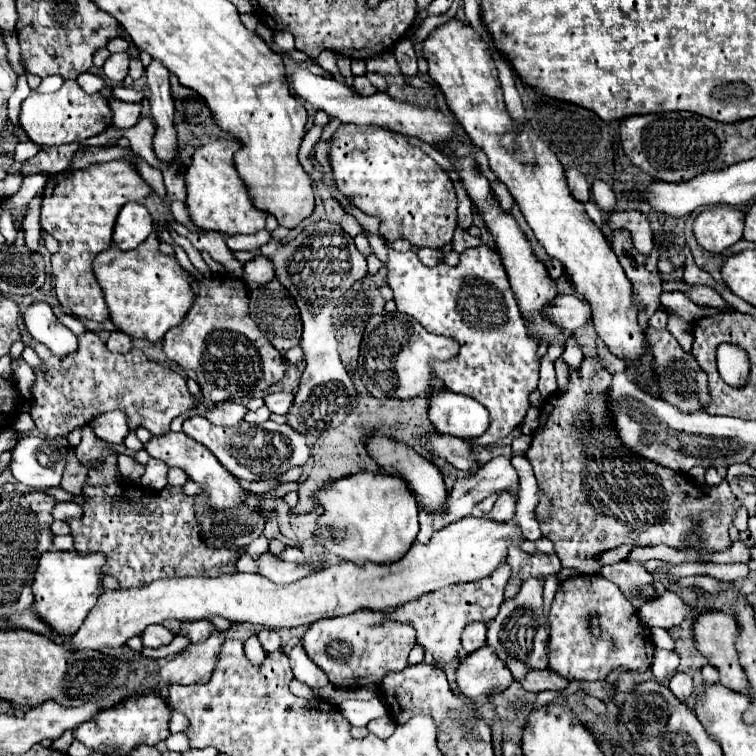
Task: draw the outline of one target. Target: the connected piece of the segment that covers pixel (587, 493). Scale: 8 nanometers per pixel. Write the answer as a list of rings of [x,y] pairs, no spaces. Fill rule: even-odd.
[[[585,356],[579,370],[569,370],[569,384],[565,386],[565,390],[559,390],[557,394],[545,400],[539,416],[539,428],[537,432],[533,432],[533,442],[525,452],[525,458],[531,462],[535,470],[539,488],[551,502],[549,516],[535,516],[535,520],[539,522],[541,534],[555,544],[555,552],[563,568],[573,568],[581,574],[595,572],[595,556],[611,550],[611,542],[637,546],[667,544],[671,548],[685,550],[683,540],[691,530],[695,530],[703,540],[695,548],[709,552],[727,550],[731,546],[727,530],[733,524],[735,516],[735,510],[731,506],[735,502],[735,496],[729,484],[723,480],[719,486],[709,488],[709,494],[705,494],[699,490],[695,482],[681,478],[681,474],[671,472],[669,468],[663,468],[651,460],[643,460],[643,456],[635,456],[635,452],[625,448],[611,428],[613,414],[609,410],[607,400],[611,372],[597,364],[599,358]],[[709,502],[719,502],[721,510],[717,514],[713,514],[713,510],[707,512]]]

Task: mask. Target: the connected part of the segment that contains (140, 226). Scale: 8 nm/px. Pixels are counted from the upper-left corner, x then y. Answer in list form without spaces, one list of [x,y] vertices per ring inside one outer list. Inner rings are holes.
[[[127,202],[115,222],[113,244],[121,250],[133,250],[153,232],[153,218],[145,206]]]

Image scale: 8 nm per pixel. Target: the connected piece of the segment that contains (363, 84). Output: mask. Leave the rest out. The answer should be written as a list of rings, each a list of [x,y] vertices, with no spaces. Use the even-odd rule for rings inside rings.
[[[365,75],[354,76],[353,86],[361,96],[371,96],[371,94],[375,94],[375,92],[377,92],[377,88],[375,88],[367,78],[365,78]]]

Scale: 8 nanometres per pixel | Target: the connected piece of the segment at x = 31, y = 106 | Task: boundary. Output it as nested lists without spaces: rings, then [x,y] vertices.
[[[67,80],[55,94],[31,92],[21,106],[19,124],[28,138],[41,146],[62,145],[105,132],[113,124],[113,112],[105,96],[85,94],[75,80]]]

